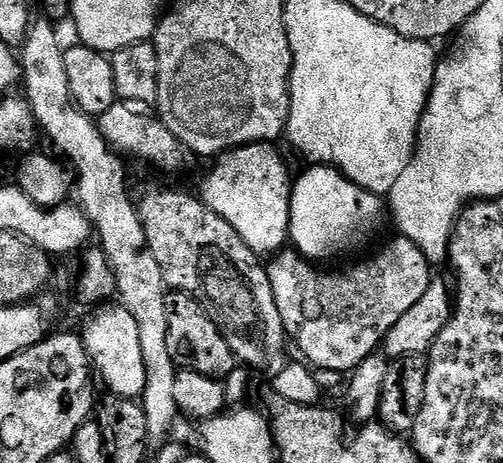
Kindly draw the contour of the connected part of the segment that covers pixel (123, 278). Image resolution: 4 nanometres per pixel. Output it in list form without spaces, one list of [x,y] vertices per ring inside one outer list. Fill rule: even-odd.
[[[36,18],[32,21],[32,27],[28,29],[28,37],[23,42],[22,51],[19,53],[18,59],[20,62],[20,68],[23,72],[22,79],[22,95],[25,100],[28,101],[28,105],[30,106],[30,110],[34,114],[34,118],[36,119],[37,127],[41,133],[44,132],[48,135],[48,140],[53,144],[54,147],[57,148],[58,151],[61,152],[59,155],[63,157],[65,161],[70,165],[72,163],[71,171],[75,173],[77,172],[80,177],[75,177],[74,180],[74,192],[80,195],[80,200],[78,199],[78,206],[82,211],[84,211],[84,215],[88,217],[88,221],[92,223],[92,227],[94,229],[95,235],[98,237],[99,247],[103,248],[104,253],[106,254],[106,258],[110,262],[110,266],[114,270],[114,274],[116,275],[116,296],[118,297],[119,303],[123,304],[126,310],[130,310],[130,315],[134,317],[134,323],[138,326],[138,339],[142,342],[142,362],[146,366],[146,382],[144,383],[144,390],[142,393],[142,405],[146,414],[146,430],[148,431],[148,440],[156,446],[163,445],[165,441],[169,439],[170,433],[173,431],[173,428],[176,426],[178,422],[178,413],[176,410],[176,403],[174,402],[174,378],[176,377],[178,369],[174,366],[174,362],[170,358],[170,349],[166,347],[166,318],[168,315],[166,314],[166,285],[164,279],[162,278],[162,266],[158,266],[158,262],[154,259],[154,254],[150,250],[150,246],[146,242],[146,230],[142,226],[142,222],[140,221],[140,213],[138,211],[137,205],[134,203],[133,197],[132,200],[128,197],[128,184],[124,181],[124,164],[125,161],[121,159],[119,155],[109,147],[108,143],[104,140],[104,136],[101,135],[97,121],[93,119],[91,116],[87,116],[85,112],[80,111],[79,108],[76,107],[75,102],[72,101],[72,95],[70,94],[70,84],[68,79],[66,78],[66,62],[64,61],[64,48],[62,47],[62,43],[60,44],[60,40],[56,37],[56,32],[54,29],[53,21],[47,18]]]

